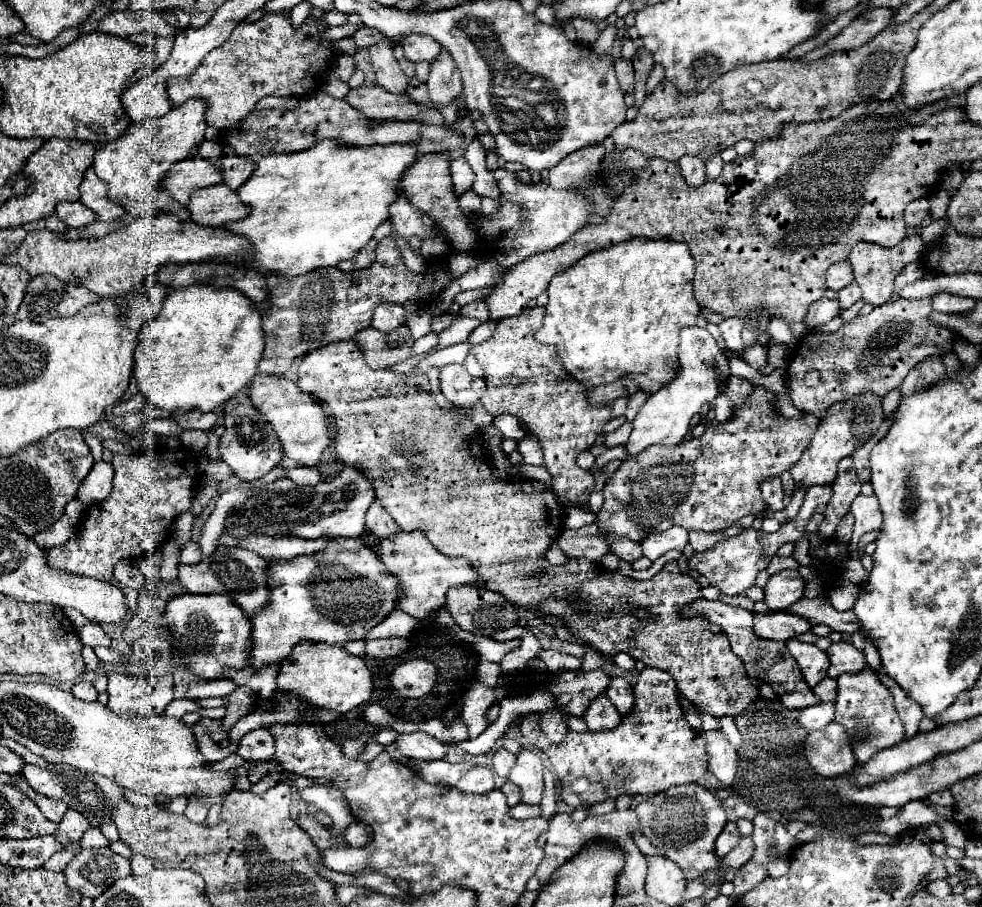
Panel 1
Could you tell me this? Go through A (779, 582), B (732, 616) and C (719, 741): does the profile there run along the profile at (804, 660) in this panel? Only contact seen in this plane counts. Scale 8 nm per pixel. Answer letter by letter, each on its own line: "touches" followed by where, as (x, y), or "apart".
A: apart
B: touches (797, 666)
C: apart

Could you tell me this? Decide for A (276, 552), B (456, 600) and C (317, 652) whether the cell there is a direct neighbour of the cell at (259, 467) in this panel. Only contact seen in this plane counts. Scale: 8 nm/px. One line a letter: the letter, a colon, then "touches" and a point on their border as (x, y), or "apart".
A: apart
B: apart
C: apart

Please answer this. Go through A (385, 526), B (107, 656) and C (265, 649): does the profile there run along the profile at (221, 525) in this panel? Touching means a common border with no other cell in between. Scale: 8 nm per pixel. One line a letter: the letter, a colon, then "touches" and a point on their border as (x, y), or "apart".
A: touches (366, 512)
B: apart
C: touches (343, 538)

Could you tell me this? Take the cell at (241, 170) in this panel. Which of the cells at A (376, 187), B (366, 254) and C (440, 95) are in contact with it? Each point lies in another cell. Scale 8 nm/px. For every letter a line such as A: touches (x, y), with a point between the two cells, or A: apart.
A: touches (249, 176)
B: apart
C: apart

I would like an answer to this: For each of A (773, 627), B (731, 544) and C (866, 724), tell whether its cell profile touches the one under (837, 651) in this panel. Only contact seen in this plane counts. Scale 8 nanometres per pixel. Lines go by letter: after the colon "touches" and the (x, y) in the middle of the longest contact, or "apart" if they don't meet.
A: apart
B: apart
C: touches (851, 673)

